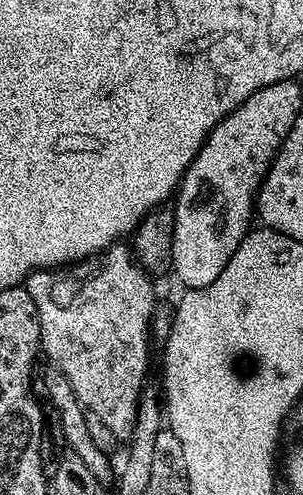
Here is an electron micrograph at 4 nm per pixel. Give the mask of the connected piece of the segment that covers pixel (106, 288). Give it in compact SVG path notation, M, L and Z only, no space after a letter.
M117 244L110 246L99 254L93 254L90 258L83 258L80 262L73 262L63 268L51 270L34 270L26 279L26 288L30 292L30 300L34 300L34 308L38 308L38 320L40 321L40 348L43 357L48 357L55 369L62 371L70 380L70 388L74 388L74 398L84 405L85 411L102 419L102 424L114 432L118 440L128 440L132 434L135 417L138 416L140 394L146 385L144 377L148 374L148 338L150 339L150 327L153 321L153 313L158 306L158 301L152 295L153 279L137 264L135 257L127 245Z

